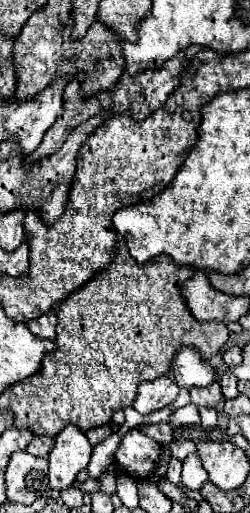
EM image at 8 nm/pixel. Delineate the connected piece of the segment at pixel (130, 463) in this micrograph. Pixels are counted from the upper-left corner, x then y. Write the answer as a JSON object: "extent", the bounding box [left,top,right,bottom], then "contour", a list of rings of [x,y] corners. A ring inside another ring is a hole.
{"extent":[114,429,162,481],"contour":[[[130,429],[122,437],[122,441],[114,453],[114,459],[126,471],[126,475],[140,481],[140,479],[148,479],[152,475],[152,471],[160,463],[160,455],[162,455],[160,443],[156,443],[152,437],[144,435],[140,429]]]}

